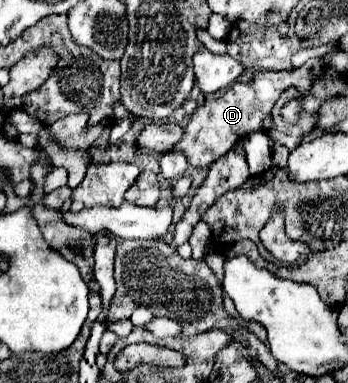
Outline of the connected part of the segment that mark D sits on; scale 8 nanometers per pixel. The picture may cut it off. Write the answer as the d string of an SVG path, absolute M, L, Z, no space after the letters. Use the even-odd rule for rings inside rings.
M309 59L303 67L291 71L291 73L277 73L277 71L259 71L255 73L255 77L249 83L233 83L219 99L217 97L209 97L193 115L191 115L191 123L187 125L187 131L183 135L183 139L173 145L173 149L169 151L181 151L187 161L193 167L209 167L213 161L217 161L219 157L223 157L229 149L233 149L243 135L251 133L251 131L261 131L263 127L263 119L271 113L275 101L279 99L279 95L289 89L295 87L301 93L307 93L311 87L311 71L319 73L323 67L319 63L319 59Z

